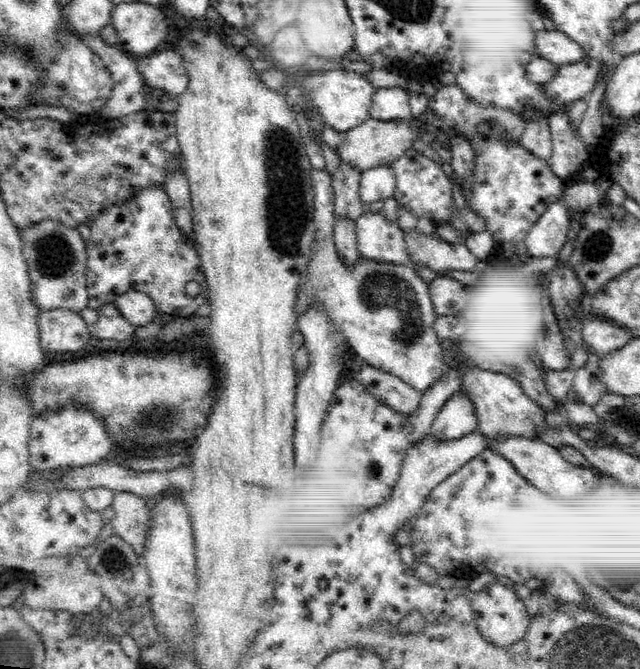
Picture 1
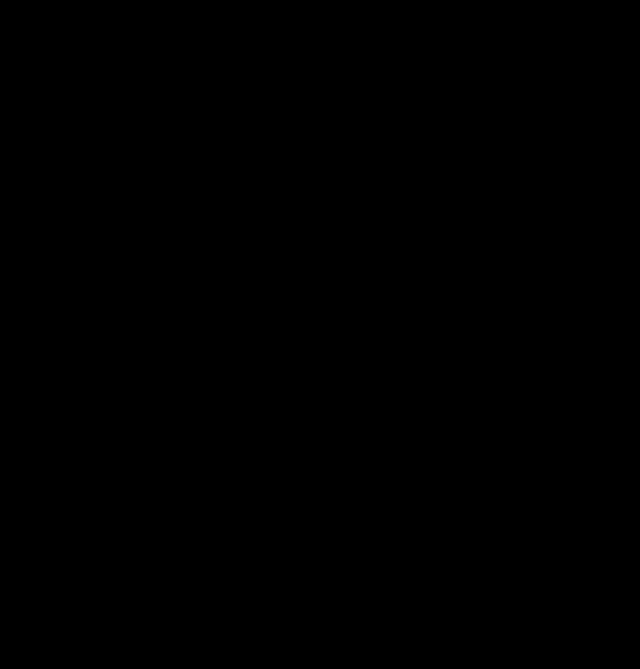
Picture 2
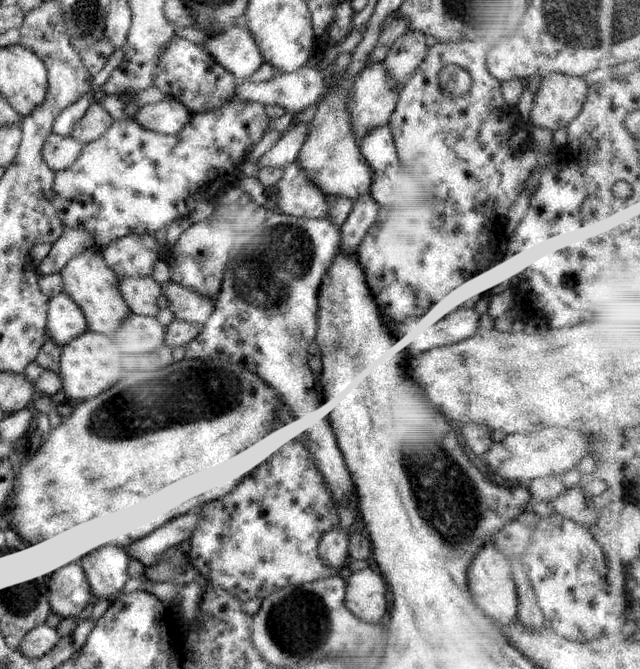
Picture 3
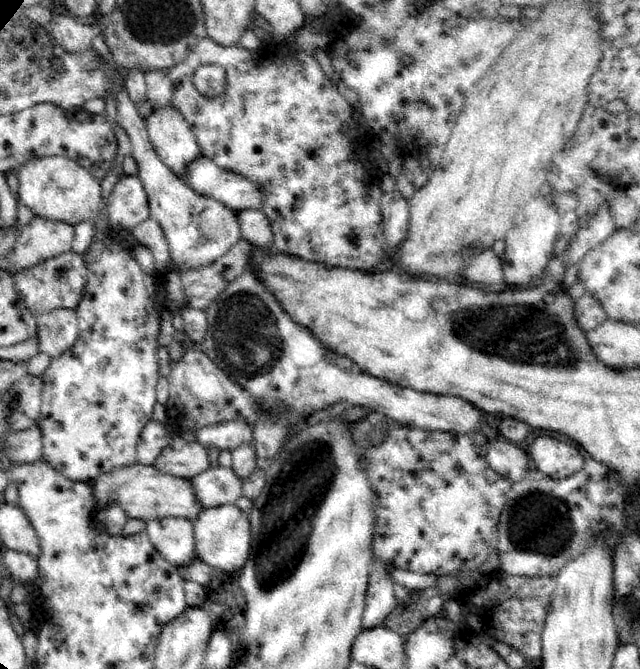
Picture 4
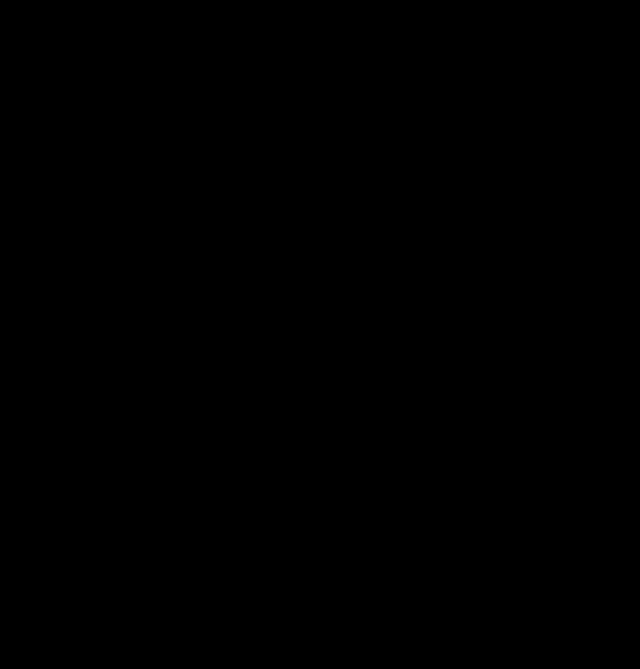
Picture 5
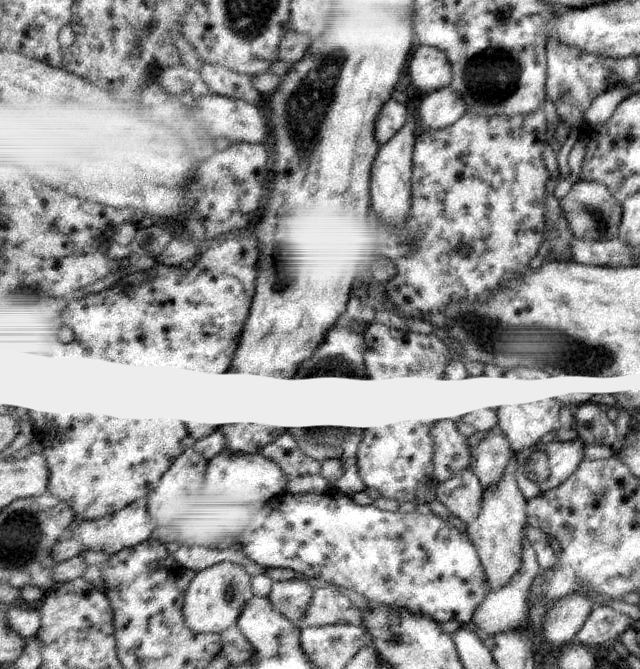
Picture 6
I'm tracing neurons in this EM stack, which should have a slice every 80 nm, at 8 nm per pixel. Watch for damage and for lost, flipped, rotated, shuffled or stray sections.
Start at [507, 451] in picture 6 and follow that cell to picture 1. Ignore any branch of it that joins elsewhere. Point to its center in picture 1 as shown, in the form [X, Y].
[346, 182]

